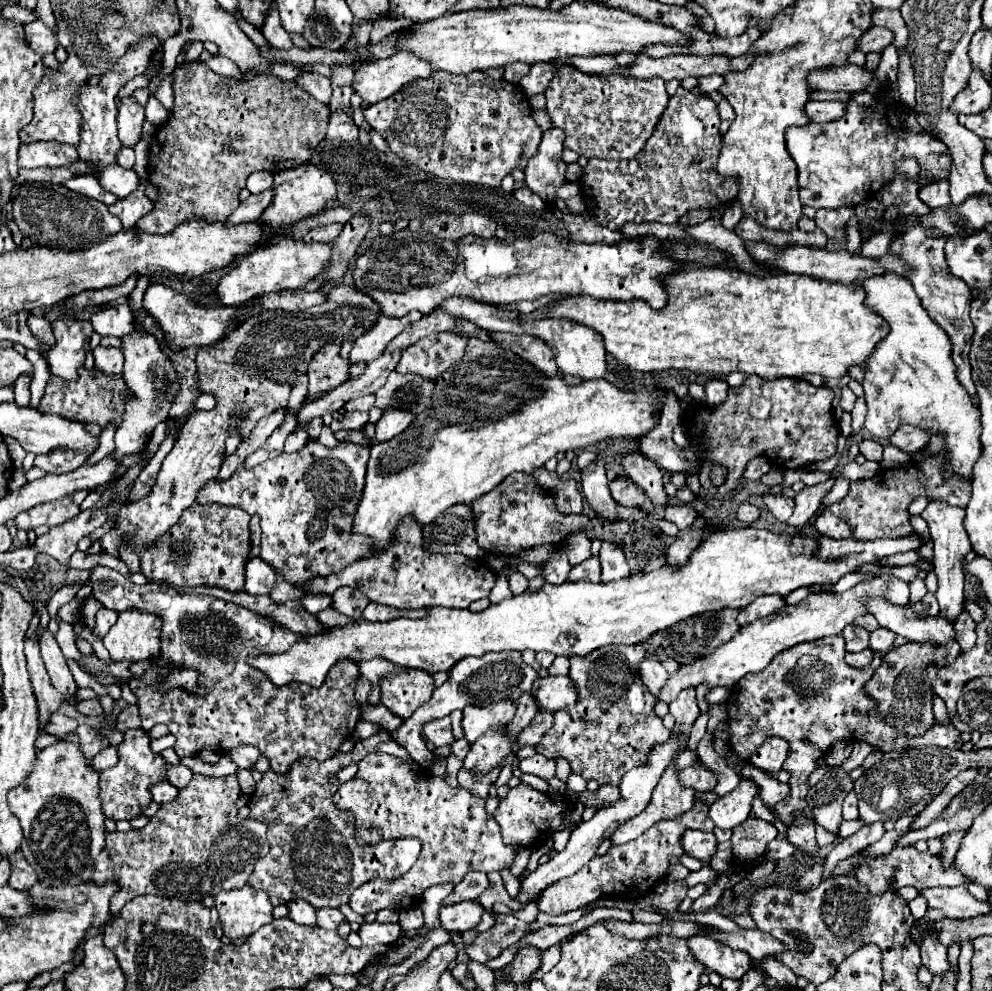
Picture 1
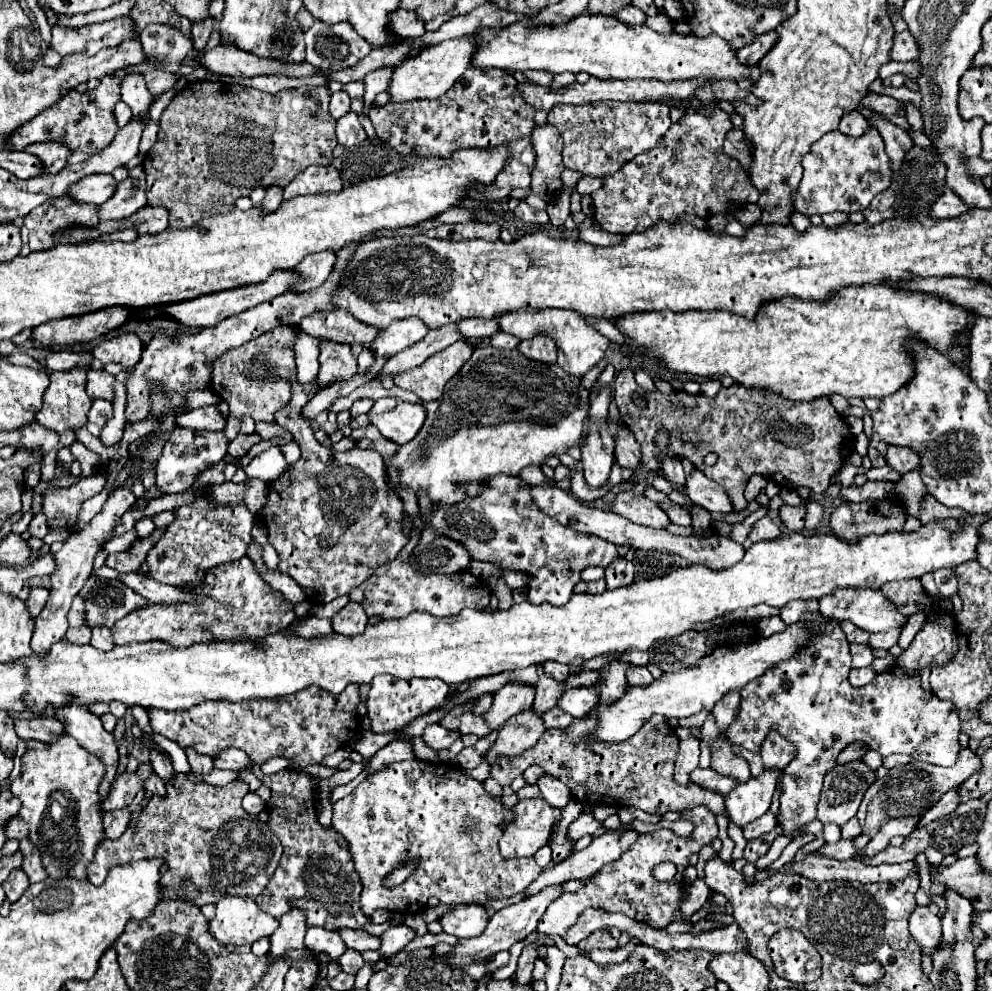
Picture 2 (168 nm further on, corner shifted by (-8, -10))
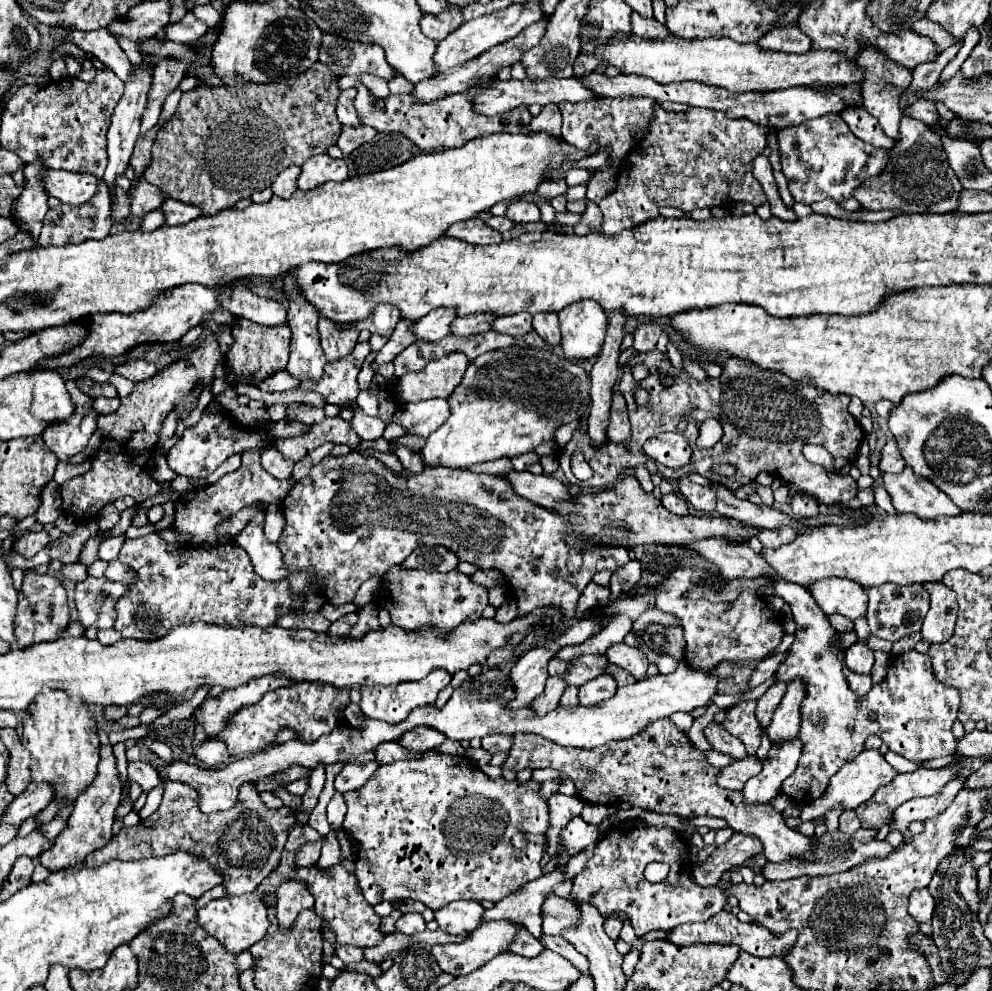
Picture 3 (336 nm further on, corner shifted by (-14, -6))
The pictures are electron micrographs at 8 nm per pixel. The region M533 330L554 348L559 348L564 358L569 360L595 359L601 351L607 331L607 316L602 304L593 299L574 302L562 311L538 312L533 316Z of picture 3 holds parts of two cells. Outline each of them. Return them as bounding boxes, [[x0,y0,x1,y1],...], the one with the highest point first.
[[559,299,607,360],[533,311,561,348]]

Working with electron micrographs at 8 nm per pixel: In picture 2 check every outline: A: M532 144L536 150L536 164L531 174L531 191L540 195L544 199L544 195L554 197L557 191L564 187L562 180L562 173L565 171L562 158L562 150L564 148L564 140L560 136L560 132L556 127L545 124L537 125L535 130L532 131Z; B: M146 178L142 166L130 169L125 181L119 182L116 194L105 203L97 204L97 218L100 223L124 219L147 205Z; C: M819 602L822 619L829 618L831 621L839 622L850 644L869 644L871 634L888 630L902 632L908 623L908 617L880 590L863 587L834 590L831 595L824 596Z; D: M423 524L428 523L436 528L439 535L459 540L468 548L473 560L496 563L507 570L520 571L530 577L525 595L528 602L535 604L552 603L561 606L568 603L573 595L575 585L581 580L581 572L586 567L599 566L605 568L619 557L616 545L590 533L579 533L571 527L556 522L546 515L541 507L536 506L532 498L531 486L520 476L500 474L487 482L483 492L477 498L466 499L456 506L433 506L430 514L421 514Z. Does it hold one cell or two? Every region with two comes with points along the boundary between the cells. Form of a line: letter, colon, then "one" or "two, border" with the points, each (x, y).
A: one
B: one
C: two, border (839, 622), (844, 619), (849, 620), (871, 633)
D: one

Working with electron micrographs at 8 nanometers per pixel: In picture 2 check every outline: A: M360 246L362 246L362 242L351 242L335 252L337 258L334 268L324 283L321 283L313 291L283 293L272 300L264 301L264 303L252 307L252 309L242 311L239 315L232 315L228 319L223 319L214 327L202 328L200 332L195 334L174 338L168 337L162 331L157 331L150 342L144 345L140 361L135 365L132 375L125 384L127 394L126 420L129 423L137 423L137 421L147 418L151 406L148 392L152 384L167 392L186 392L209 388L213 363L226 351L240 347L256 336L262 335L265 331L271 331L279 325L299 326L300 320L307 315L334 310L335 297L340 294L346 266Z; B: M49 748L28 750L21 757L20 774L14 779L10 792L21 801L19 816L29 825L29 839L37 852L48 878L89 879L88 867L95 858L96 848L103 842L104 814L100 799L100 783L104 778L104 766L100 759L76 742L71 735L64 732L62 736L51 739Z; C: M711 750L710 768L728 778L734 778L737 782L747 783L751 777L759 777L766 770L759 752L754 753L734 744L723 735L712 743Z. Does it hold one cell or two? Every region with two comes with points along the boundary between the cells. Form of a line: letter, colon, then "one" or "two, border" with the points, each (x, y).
A: one
B: one
C: two, border (729, 739), (729, 746), (745, 759), (752, 776)

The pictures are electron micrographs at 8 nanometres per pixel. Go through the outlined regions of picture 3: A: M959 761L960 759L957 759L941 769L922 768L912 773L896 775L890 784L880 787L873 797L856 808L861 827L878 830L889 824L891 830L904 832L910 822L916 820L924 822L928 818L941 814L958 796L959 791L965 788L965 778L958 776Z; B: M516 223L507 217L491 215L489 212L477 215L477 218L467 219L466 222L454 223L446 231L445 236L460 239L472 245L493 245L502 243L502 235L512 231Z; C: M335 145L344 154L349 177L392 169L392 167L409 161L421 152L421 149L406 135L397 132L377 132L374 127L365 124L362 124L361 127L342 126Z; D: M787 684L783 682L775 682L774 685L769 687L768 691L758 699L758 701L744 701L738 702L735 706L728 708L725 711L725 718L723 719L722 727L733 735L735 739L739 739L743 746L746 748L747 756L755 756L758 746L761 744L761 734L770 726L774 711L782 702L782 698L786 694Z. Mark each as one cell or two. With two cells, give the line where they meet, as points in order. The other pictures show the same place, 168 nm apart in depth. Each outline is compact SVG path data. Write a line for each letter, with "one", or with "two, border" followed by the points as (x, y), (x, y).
A: two, border (957, 776), (948, 780), (933, 794), (912, 797), (902, 802), (893, 811), (889, 824)
B: two, border (477, 218), (483, 220), (500, 234)
C: two, border (377, 132), (371, 140), (362, 143), (344, 158)
D: two, border (757, 701), (754, 717), (763, 729)

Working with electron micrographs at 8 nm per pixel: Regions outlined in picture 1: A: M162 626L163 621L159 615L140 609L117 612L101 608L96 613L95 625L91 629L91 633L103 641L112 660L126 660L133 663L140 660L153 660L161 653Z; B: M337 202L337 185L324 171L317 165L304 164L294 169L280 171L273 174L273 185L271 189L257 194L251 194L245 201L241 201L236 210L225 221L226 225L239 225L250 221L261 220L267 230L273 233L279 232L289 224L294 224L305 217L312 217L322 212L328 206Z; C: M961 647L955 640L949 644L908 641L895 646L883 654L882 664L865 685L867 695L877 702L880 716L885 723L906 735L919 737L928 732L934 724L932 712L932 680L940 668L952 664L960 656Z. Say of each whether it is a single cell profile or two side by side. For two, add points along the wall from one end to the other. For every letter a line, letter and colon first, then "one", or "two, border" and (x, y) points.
A: two, border (118, 612), (115, 621), (102, 639)
B: two, border (271, 189), (269, 205), (263, 211), (261, 219)
C: one

